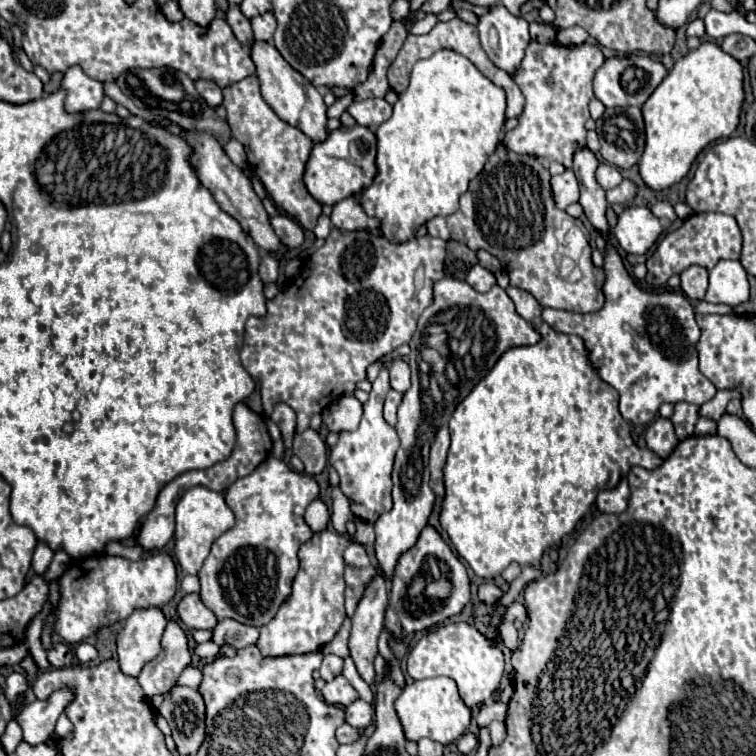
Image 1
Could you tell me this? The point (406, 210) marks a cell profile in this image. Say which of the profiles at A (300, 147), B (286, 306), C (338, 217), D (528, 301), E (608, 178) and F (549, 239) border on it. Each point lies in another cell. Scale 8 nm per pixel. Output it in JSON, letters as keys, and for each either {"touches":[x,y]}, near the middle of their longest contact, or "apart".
{"A":"apart","B":{"touches":[395,242]},"C":{"touches":[369,215]},"D":"apart","E":"apart","F":{"touches":[467,188]}}

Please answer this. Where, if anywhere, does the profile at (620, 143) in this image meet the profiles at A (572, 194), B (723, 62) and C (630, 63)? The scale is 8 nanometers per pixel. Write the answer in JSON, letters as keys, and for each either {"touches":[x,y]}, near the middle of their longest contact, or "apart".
{"A":"apart","B":{"touches":[645,135]},"C":{"touches":[622,107]}}

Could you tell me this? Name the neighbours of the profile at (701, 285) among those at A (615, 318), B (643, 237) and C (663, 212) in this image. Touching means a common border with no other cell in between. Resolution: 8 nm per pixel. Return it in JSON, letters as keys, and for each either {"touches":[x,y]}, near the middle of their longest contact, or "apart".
{"A":{"touches":[686,297]},"B":"apart","C":"apart"}

